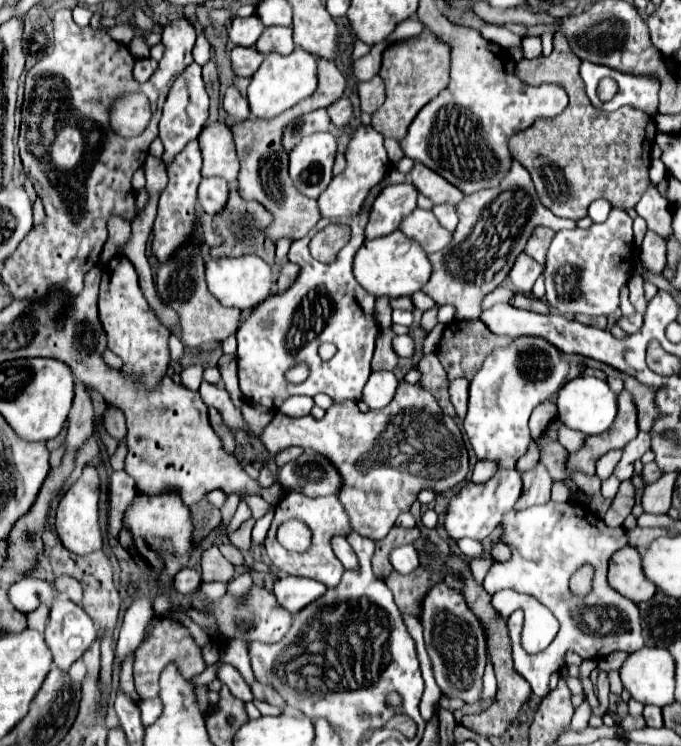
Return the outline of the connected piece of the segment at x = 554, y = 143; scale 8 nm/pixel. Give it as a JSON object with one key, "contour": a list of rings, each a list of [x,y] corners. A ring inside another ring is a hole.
{"contour":[[[556,31],[554,51],[548,57],[540,55],[532,61],[524,59],[516,65],[516,77],[520,81],[528,85],[556,83],[566,89],[570,103],[558,117],[537,119],[532,127],[514,133],[508,141],[512,159],[520,161],[530,171],[542,205],[554,215],[572,221],[586,217],[588,205],[596,199],[606,199],[616,209],[636,207],[650,183],[650,149],[658,131],[656,121],[638,109],[618,109],[616,113],[600,113],[600,109],[592,109],[578,75],[580,63],[582,61],[572,51],[566,35]]]}

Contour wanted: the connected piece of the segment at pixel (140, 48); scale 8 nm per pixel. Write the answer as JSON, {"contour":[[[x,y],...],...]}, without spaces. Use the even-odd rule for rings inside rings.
{"contour":[[[134,39],[134,41],[128,45],[128,49],[130,49],[130,53],[132,53],[136,59],[144,59],[144,57],[150,55],[150,49],[148,49],[148,45],[146,45],[142,39]]]}

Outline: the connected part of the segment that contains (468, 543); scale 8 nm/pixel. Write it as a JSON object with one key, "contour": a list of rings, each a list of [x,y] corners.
{"contour":[[[472,539],[458,541],[458,547],[460,547],[460,551],[462,551],[466,557],[472,557],[472,559],[480,559],[480,557],[482,557],[482,553],[484,553],[482,543],[472,541]]]}

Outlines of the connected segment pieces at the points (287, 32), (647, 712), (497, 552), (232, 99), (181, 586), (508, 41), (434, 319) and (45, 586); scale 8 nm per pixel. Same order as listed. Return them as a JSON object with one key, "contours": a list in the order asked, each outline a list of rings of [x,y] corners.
{"contours":[[[[266,27],[260,35],[260,41],[256,43],[256,49],[264,55],[276,51],[280,55],[288,55],[294,51],[294,39],[292,39],[292,27]]],[[[646,705],[642,713],[646,719],[648,727],[662,727],[662,709],[654,707],[654,705]]],[[[499,541],[491,550],[491,557],[499,562],[508,561],[512,557],[509,546]]],[[[230,85],[230,87],[226,89],[222,103],[224,103],[226,113],[232,115],[236,121],[240,121],[240,119],[244,119],[244,117],[250,117],[248,101],[240,95],[240,91],[238,91],[234,85]]],[[[182,569],[176,579],[174,579],[174,587],[176,591],[180,591],[182,595],[188,595],[192,591],[196,591],[200,587],[200,573],[194,569]]],[[[484,25],[484,27],[480,29],[480,35],[482,35],[484,39],[488,39],[488,41],[500,45],[500,47],[504,47],[504,49],[508,49],[508,47],[512,47],[512,45],[520,45],[520,41],[522,41],[522,39],[520,39],[518,35],[514,35],[510,29],[506,29],[506,27],[496,27],[496,25]]],[[[434,305],[432,309],[428,309],[428,311],[422,315],[422,327],[424,327],[426,331],[430,331],[430,329],[438,323],[438,309],[440,309],[440,305]]],[[[24,577],[24,579],[16,581],[16,585],[12,585],[12,589],[8,591],[8,597],[10,597],[12,605],[16,605],[16,609],[20,609],[22,613],[30,613],[42,603],[52,605],[52,601],[56,597],[56,589],[48,581]]]]}

